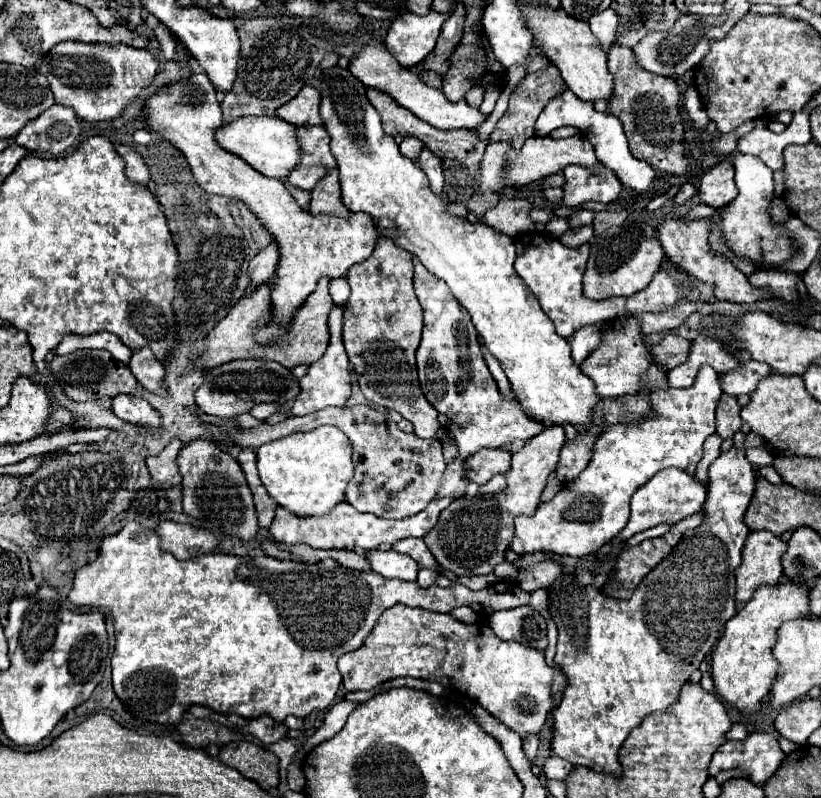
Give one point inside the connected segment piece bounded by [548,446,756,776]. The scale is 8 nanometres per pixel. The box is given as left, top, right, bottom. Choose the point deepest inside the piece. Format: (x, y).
(623, 660)

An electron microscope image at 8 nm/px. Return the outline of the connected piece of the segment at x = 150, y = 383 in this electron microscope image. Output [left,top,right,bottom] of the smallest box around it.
[128,348,166,396]

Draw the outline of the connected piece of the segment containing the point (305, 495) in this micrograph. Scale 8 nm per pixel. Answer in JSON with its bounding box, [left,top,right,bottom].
[258,426,352,516]

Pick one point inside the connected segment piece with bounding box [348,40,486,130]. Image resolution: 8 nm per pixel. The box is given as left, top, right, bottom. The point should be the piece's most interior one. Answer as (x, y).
(375, 66)

